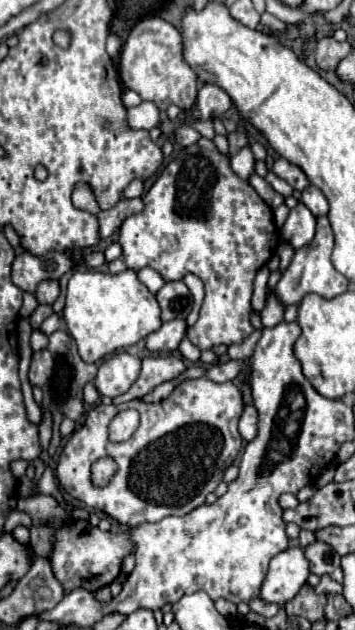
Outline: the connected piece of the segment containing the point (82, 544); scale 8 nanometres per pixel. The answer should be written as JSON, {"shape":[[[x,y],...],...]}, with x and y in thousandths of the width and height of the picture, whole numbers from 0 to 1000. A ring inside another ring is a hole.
{"shape":[[[200,827],[161,843],[161,859],[138,887],[149,910],[177,929],[183,941],[211,935],[217,929],[268,938],[290,929],[307,929],[335,913],[341,890],[363,875],[375,875],[375,865],[358,846],[285,843],[279,837],[251,833],[251,827]]]}

